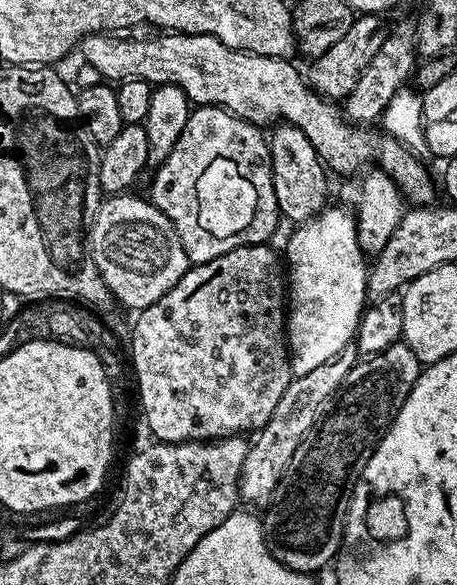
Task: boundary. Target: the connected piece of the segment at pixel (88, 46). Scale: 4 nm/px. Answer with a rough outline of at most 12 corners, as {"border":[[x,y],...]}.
{"border":[[90,34],[103,79],[179,86],[255,126],[300,128],[342,176],[372,162],[415,207],[423,159],[344,117],[293,61],[207,34]]}

